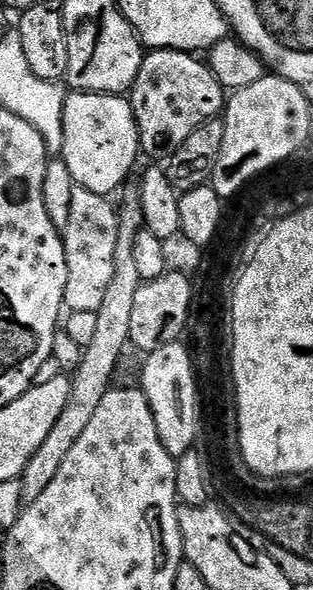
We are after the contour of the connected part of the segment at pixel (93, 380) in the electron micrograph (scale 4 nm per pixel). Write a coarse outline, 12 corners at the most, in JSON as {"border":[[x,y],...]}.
{"border":[[137,203],[119,209],[113,283],[97,335],[74,370],[61,419],[23,472],[28,502],[61,463],[113,388],[131,345],[137,271]]}

